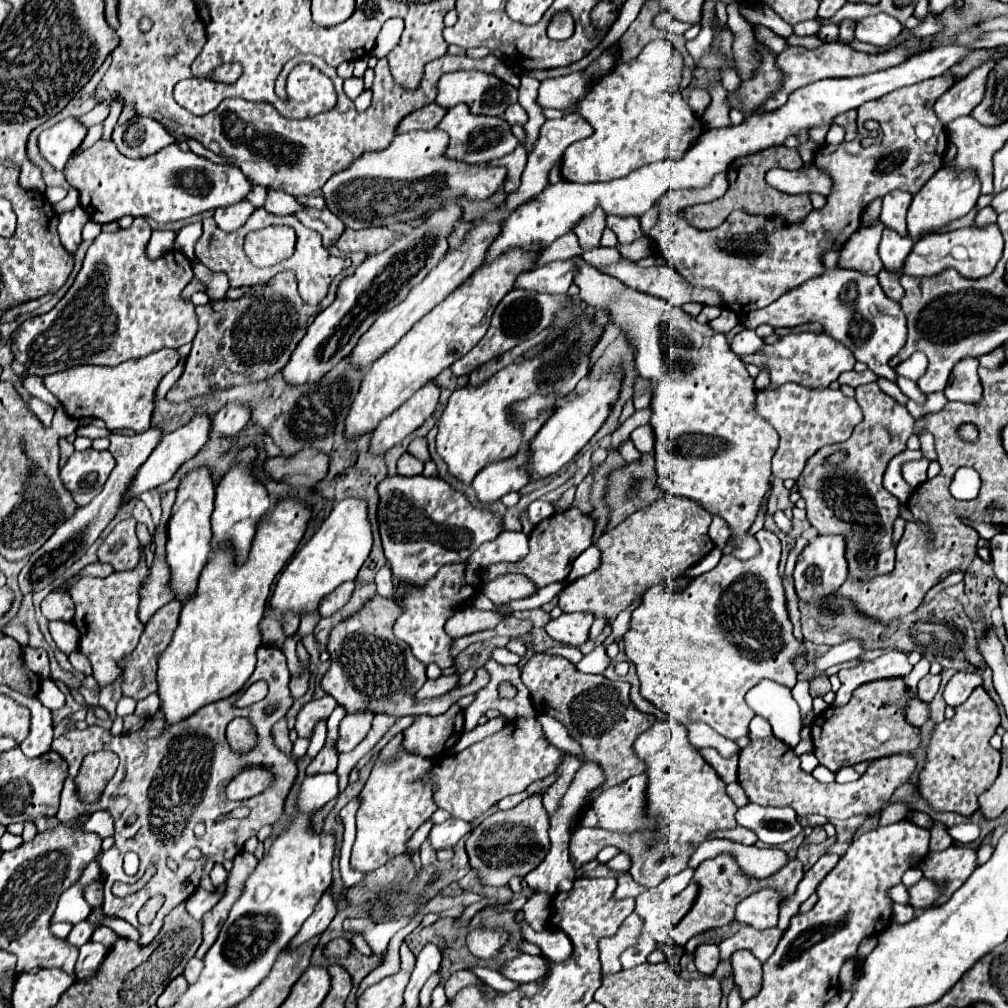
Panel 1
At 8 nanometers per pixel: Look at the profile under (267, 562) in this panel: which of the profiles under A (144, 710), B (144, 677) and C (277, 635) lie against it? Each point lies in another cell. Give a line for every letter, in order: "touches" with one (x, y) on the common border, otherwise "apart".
A: touches (159, 700)
B: touches (167, 647)
C: touches (260, 630)

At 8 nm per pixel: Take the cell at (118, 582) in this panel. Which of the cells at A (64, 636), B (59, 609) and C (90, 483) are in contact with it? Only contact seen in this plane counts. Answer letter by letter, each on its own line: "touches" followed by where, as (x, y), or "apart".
A: touches (77, 632)
B: touches (71, 600)
C: apart

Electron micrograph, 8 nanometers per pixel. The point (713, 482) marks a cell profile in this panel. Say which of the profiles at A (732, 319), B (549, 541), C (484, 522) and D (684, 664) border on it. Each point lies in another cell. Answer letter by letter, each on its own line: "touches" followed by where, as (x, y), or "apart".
A: touches (715, 330)
B: apart
C: apart
D: touches (752, 556)

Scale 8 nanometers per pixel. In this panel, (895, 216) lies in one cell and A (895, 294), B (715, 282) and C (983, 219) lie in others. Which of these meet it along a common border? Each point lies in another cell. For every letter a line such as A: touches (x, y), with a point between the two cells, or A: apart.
A: apart
B: touches (898, 190)
C: apart

